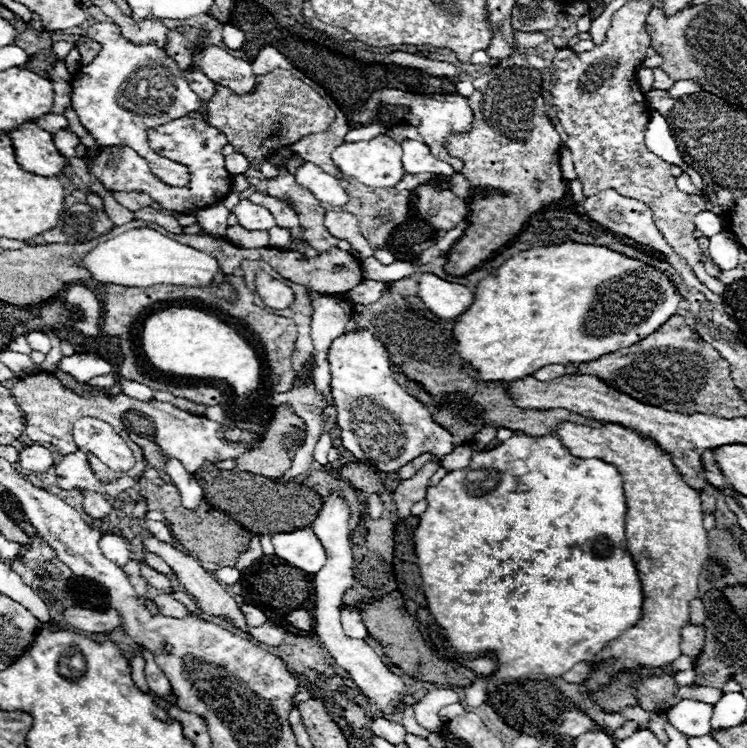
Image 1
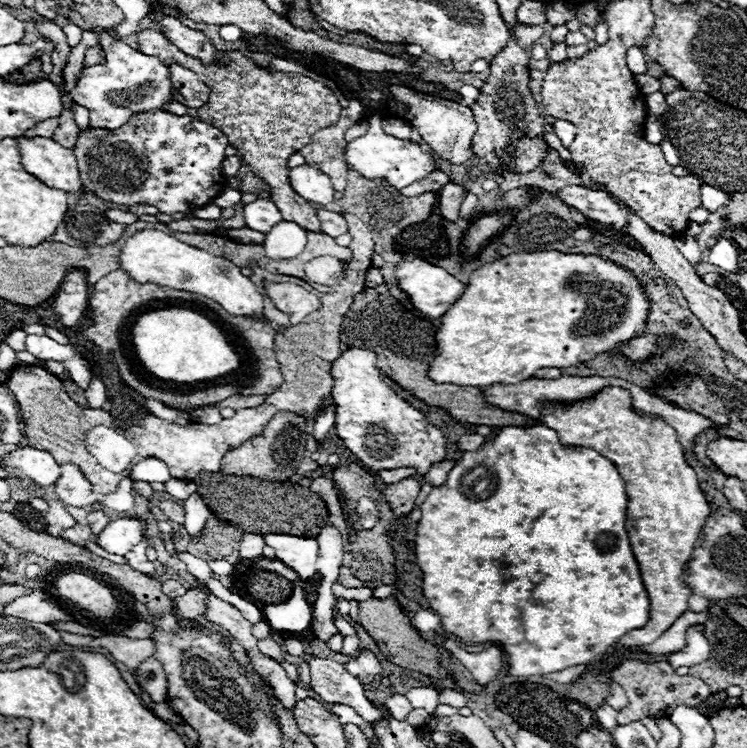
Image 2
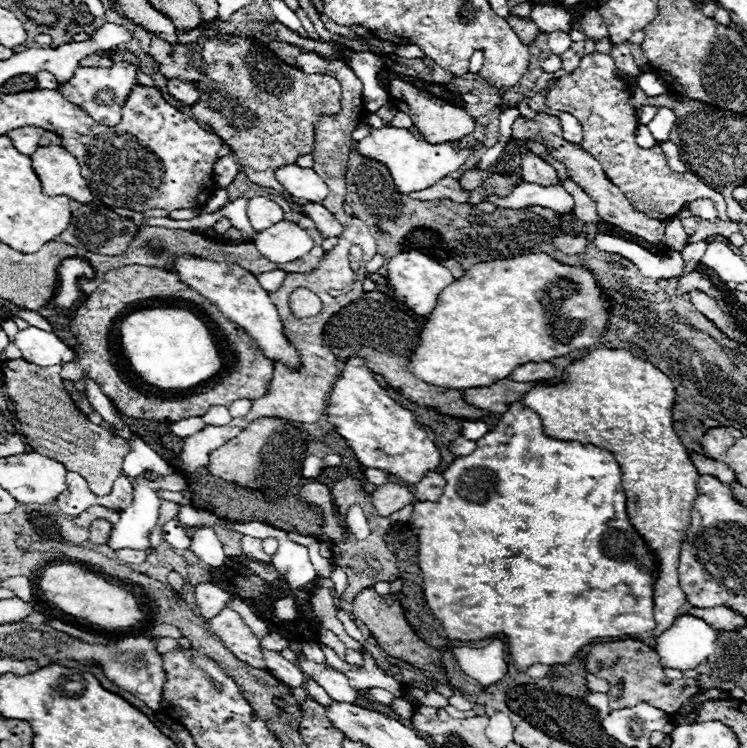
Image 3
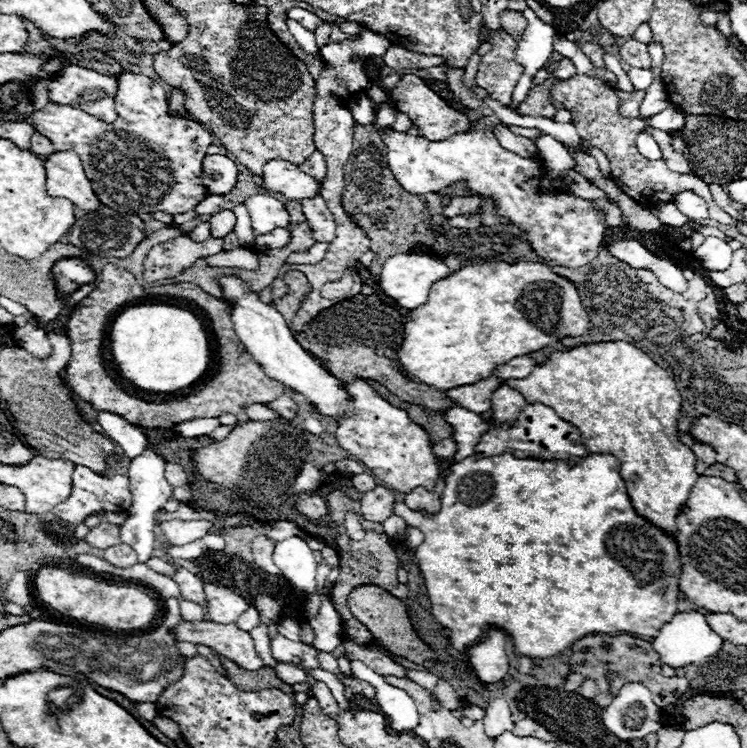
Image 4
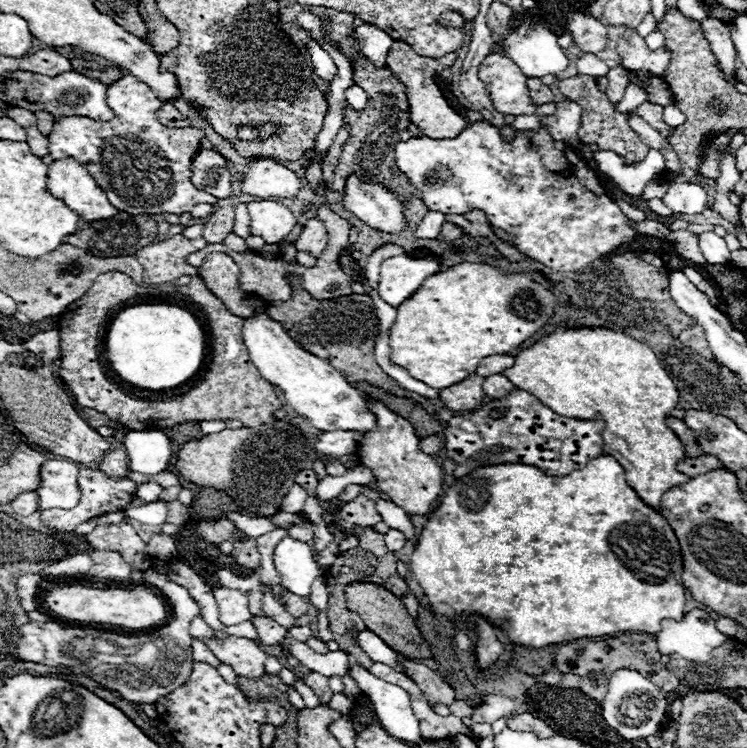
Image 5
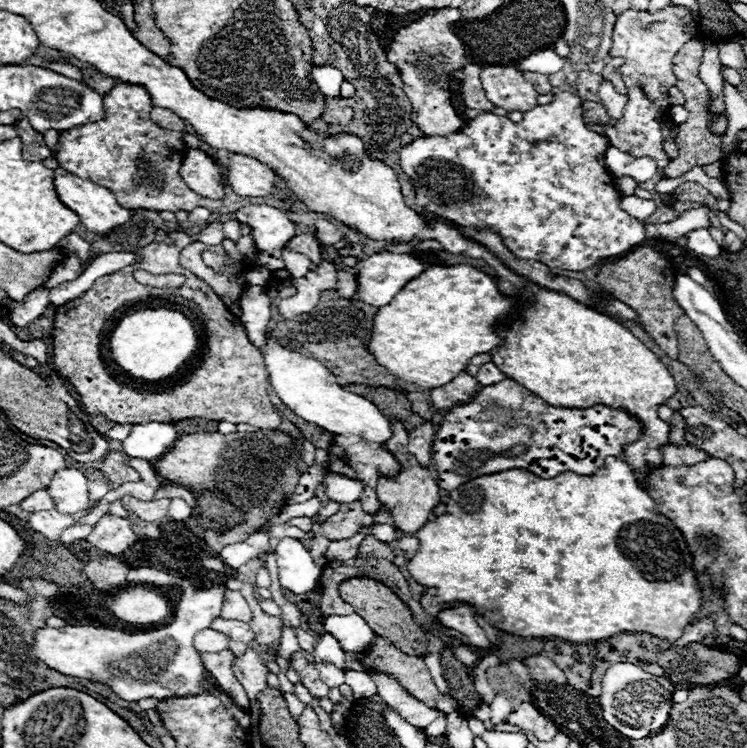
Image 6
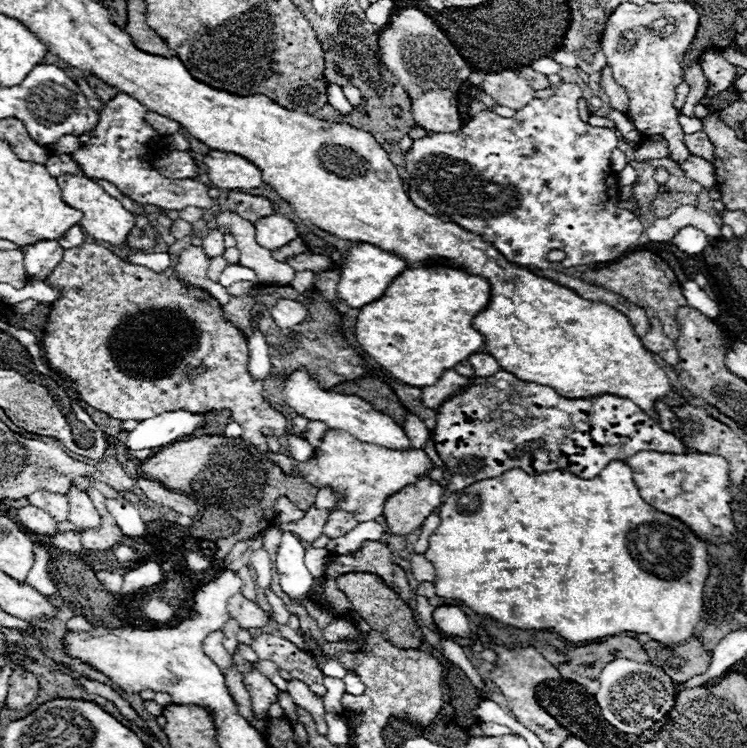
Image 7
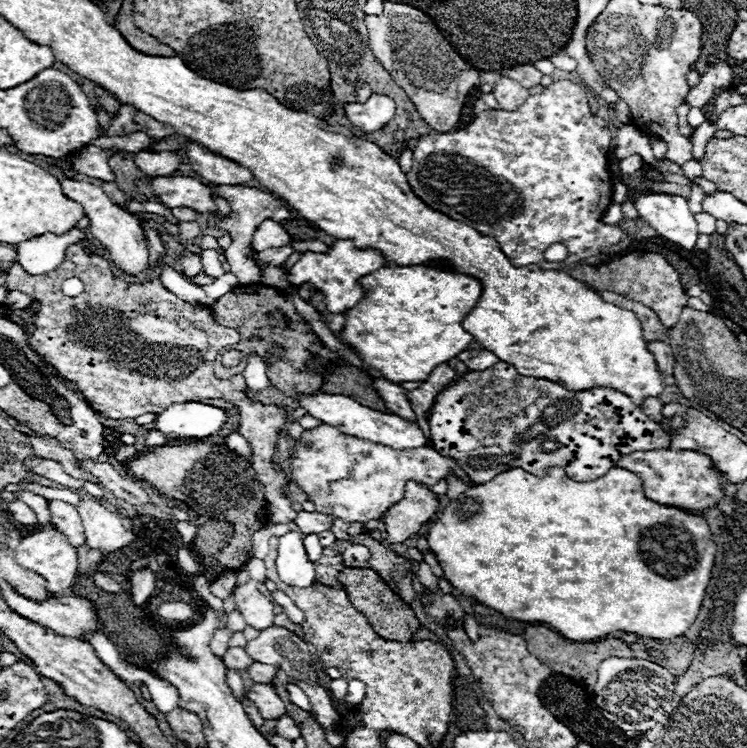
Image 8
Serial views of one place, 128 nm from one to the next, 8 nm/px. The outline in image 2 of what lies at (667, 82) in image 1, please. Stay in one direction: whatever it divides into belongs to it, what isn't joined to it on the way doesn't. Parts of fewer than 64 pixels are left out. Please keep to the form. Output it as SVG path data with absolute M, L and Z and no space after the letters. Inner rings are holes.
M636 74L634 80L636 80L638 88L640 88L644 94L650 94L650 92L660 90L660 80L658 80L658 78L652 78L652 76L648 76L648 74Z

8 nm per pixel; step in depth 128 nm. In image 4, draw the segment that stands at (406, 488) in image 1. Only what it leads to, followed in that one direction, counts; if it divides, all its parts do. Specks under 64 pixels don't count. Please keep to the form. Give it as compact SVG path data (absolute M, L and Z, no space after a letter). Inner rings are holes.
M376 486L370 492L364 492L360 496L360 514L364 520L370 522L384 522L392 516L392 502L394 502L392 490L384 486Z

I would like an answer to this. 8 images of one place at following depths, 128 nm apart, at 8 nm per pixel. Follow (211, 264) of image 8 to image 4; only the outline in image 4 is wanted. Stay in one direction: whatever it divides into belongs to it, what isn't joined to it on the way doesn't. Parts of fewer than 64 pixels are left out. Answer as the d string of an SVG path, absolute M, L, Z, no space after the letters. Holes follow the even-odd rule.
M220 210L210 218L210 234L214 238L224 238L228 232L232 232L234 222L236 218L232 210Z

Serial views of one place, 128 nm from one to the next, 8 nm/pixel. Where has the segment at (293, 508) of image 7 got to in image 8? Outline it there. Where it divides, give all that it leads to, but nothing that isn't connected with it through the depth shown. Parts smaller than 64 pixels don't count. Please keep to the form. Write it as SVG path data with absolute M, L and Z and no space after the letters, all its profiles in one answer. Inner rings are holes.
M70 244L66 248L66 258L64 262L42 276L32 276L28 274L18 262L14 262L8 268L8 278L6 278L8 290L20 290L28 294L32 300L40 302L40 308L34 316L34 332L28 340L30 348L40 354L52 368L58 370L60 376L70 380L78 392L82 392L84 400L100 414L114 418L114 420L124 420L124 418L136 418L146 412L164 412L170 404L180 404L180 402L198 402L200 398L226 398L234 402L240 408L240 434L250 442L254 450L254 470L258 474L258 480L264 486L264 494L268 500L268 520L270 522L292 522L296 518L296 512L290 508L290 500L284 492L288 484L286 474L278 474L274 466L274 452L276 452L276 440L280 428L288 420L288 412L279 406L264 406L260 402L250 402L248 396L244 394L246 384L240 374L232 376L230 380L220 380L212 372L212 360L220 354L224 346L234 346L240 336L236 330L224 328L216 324L212 318L210 310L196 310L184 300L176 298L170 290L162 286L160 280L144 282L144 284L134 284L120 280L112 274L110 262L96 256L88 254L82 244ZM76 276L84 282L84 292L80 296L64 296L60 290L60 284L64 278Z

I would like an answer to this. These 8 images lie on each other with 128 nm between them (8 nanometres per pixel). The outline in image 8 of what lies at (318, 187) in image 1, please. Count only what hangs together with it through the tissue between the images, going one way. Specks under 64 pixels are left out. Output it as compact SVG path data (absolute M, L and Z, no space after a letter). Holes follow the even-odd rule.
M194 142L186 146L186 162L210 184L234 186L234 184L246 184L254 178L248 168L242 168L236 162L226 160Z

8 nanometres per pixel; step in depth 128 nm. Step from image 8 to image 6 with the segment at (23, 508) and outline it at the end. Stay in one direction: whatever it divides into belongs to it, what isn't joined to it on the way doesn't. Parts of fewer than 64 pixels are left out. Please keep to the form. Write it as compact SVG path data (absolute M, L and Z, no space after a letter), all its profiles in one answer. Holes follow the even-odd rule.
M40 510L40 512L32 512L28 516L28 526L36 532L40 532L42 536L46 536L48 540L58 540L62 530L66 530L68 526L72 526L78 518L86 516L84 514L76 514L76 516L66 516L58 510Z

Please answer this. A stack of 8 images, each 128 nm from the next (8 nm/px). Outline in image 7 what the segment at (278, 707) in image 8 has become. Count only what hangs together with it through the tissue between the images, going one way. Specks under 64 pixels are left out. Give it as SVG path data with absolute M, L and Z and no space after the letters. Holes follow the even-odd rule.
M250 668L250 672L244 676L244 686L252 700L252 710L258 718L268 716L268 708L278 702L278 688L258 670Z

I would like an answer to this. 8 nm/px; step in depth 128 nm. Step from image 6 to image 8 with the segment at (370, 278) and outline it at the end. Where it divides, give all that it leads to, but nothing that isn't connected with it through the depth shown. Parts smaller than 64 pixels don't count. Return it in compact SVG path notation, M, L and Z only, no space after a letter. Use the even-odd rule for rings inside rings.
M336 240L328 246L328 252L306 252L302 258L290 268L288 280L292 286L302 286L310 282L318 292L324 294L326 310L330 314L340 314L348 308L354 308L358 300L364 296L362 288L358 286L358 278L372 274L378 268L384 268L386 262L378 250L356 250L354 242L350 240Z

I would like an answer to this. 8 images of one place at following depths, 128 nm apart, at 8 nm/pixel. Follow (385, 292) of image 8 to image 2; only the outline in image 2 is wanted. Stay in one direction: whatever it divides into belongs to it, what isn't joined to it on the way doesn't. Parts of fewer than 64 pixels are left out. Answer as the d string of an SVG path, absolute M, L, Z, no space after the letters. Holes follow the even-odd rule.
M558 250L548 252L534 252L534 254L510 254L506 258L494 260L476 268L466 284L466 292L450 306L450 312L440 318L440 326L436 330L436 356L428 368L428 374L434 382L448 382L458 386L492 386L492 384L516 384L520 380L530 378L538 368L562 368L562 366L576 366L578 362L592 360L596 354L610 350L618 342L626 342L644 332L644 324L648 318L648 302L642 294L638 280L624 268L618 268L614 262L602 260L598 256L582 256L582 254L562 254Z

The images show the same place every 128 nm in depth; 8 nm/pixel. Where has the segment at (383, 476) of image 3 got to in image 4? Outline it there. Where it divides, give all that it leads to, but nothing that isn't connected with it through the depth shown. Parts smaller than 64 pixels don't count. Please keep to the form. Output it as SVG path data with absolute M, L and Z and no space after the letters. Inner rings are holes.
M358 474L358 476L352 476L352 486L356 488L356 492L364 494L366 490L372 490L376 486L374 478L368 476L368 474Z

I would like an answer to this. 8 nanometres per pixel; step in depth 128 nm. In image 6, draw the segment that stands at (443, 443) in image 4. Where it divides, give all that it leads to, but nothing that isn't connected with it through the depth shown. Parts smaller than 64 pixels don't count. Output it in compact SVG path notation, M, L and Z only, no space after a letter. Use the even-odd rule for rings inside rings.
M424 422L418 428L410 430L408 450L420 460L424 468L432 466L432 440L434 440L434 428L430 422Z

